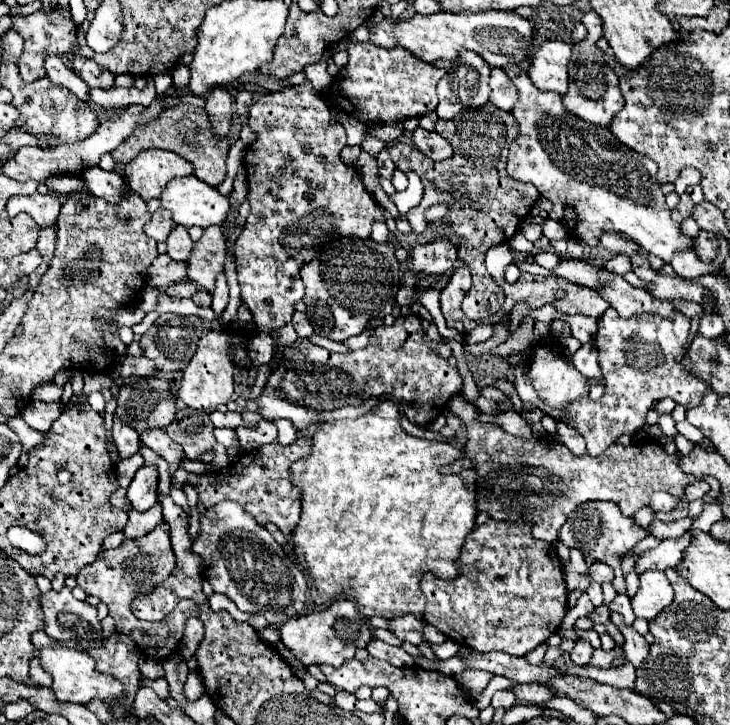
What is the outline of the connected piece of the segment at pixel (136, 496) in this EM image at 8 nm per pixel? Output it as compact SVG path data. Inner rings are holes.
M142 466L132 484L128 486L126 500L130 502L130 508L136 512L146 512L156 504L158 498L158 472L154 466Z

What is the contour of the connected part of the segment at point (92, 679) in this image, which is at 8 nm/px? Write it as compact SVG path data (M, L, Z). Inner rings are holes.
M42 648L40 650L40 662L46 672L52 674L54 684L52 690L60 702L76 702L76 704L88 704L90 700L102 700L102 702L112 702L114 698L126 698L124 684L108 674L100 674L94 670L94 658L86 652L80 650L70 650L70 648Z

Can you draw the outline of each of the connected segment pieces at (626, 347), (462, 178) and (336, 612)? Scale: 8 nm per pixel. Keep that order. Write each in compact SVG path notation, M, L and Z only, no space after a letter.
M608 308L598 318L598 334L594 338L594 346L600 354L600 368L604 374L606 390L600 400L578 398L572 406L568 406L566 414L570 418L559 418L564 411L551 408L539 399L530 378L526 376L526 362L522 360L516 366L516 392L522 402L532 402L544 414L562 420L574 426L588 444L590 456L600 456L610 444L616 442L622 434L634 434L644 426L644 418L652 408L654 400L672 398L676 404L684 408L696 408L702 400L702 392L712 390L710 384L698 380L688 374L682 362L676 362L680 352L686 352L684 344L690 334L690 318L682 312L674 312L672 318L664 318L658 314L638 314L632 318L622 318L614 308Z
M486 102L482 108L462 112L462 116L454 116L452 120L438 120L436 132L454 148L454 154L442 162L431 162L418 148L402 143L387 148L387 151L395 167L404 174L414 170L422 184L432 184L436 190L450 192L454 198L466 198L466 202L452 200L446 204L450 212L446 218L442 218L442 222L448 224L456 236L458 260L466 264L474 276L474 284L464 296L462 312L472 320L484 320L494 316L504 302L504 290L488 274L484 256L492 246L512 240L522 218L530 214L538 198L538 190L532 184L518 184L506 172L508 146L518 136L518 122L510 112L504 112Z
M336 600L326 610L284 622L280 626L280 640L304 666L330 664L338 668L346 658L354 658L356 648L366 648L366 644L372 640L372 630L368 626L368 618L362 618L350 600Z

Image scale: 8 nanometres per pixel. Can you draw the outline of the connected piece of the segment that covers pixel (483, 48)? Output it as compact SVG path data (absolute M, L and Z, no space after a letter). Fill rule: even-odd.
M486 10L478 14L460 12L460 14L434 14L422 16L414 14L410 20L394 24L396 44L408 50L412 56L424 62L434 62L438 58L454 60L458 48L468 48L478 52L490 66L502 68L506 64L520 64L526 60L526 50L530 48L530 40L534 36L534 24L516 12L498 12Z

